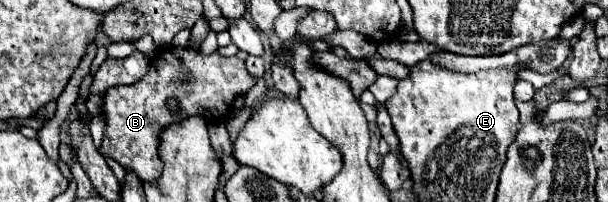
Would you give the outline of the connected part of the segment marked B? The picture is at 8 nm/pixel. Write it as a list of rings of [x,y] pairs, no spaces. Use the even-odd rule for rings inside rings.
[[[157,47],[155,57],[149,63],[149,71],[143,79],[139,79],[133,85],[117,85],[111,87],[103,93],[103,111],[101,115],[105,117],[105,133],[103,133],[103,141],[101,141],[101,155],[117,161],[125,171],[133,171],[141,183],[145,181],[157,181],[161,177],[163,171],[163,163],[161,163],[161,155],[159,155],[159,147],[161,147],[161,137],[159,133],[165,131],[165,125],[173,125],[185,117],[193,117],[193,115],[201,115],[205,117],[207,123],[213,123],[213,117],[207,115],[229,115],[233,101],[237,95],[245,95],[253,83],[257,79],[247,71],[245,61],[239,57],[221,57],[217,51],[203,55],[201,51],[195,51],[191,47]],[[167,97],[177,97],[181,111],[179,115],[173,115],[167,107],[165,101]]]

